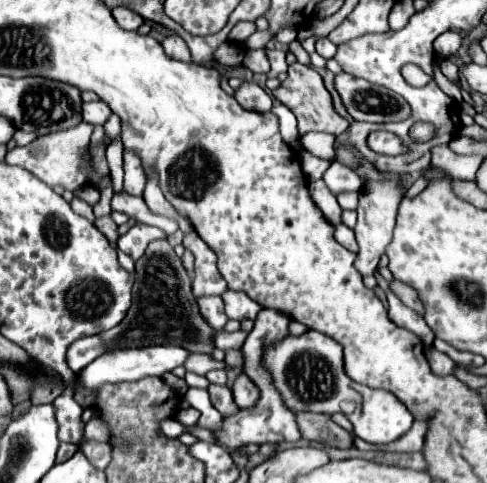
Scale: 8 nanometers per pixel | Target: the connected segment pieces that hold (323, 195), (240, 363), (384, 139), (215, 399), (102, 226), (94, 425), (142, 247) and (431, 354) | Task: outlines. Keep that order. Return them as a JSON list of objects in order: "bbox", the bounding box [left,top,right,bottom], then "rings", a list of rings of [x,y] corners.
[{"bbox":[308,179,342,225],"rings":[[[320,179],[320,181],[312,181],[310,185],[308,185],[308,189],[310,189],[310,195],[312,195],[312,199],[316,201],[316,205],[320,207],[320,211],[324,213],[324,217],[332,223],[332,225],[340,225],[340,213],[342,213],[342,209],[340,209],[340,205],[338,205],[338,201],[336,201],[336,197],[332,195],[332,191],[326,187],[326,183]]]},{"bbox":[226,349,244,369],"rings":[[[226,349],[226,363],[228,363],[228,367],[244,369],[244,353],[242,353],[242,349]]]},{"bbox":[368,131,406,155],"rings":[[[374,131],[368,137],[368,145],[372,151],[384,153],[384,155],[400,155],[406,151],[406,147],[402,145],[402,141],[388,131]]]},{"bbox":[208,385,238,417],"rings":[[[210,385],[208,387],[208,393],[210,393],[210,401],[212,405],[224,415],[224,417],[230,417],[234,413],[238,413],[238,405],[234,403],[232,399],[232,391],[228,387],[220,387],[220,385]]]},{"bbox":[94,215,118,243],"rings":[[[108,215],[108,217],[100,217],[100,219],[96,219],[94,225],[106,235],[108,241],[116,243],[116,239],[118,239],[118,225],[110,219],[110,215]]]},{"bbox":[82,417,108,441],"rings":[[[92,417],[86,425],[84,425],[84,437],[82,441],[108,441],[108,425],[104,425],[104,421],[100,421],[98,417]]]},{"bbox":[118,223,166,261],"rings":[[[136,223],[128,229],[128,233],[120,235],[118,249],[124,251],[126,255],[130,255],[134,261],[138,261],[144,255],[148,243],[154,239],[166,239],[166,233],[158,227],[148,227],[148,225]]]},{"bbox":[426,347,454,375],"rings":[[[434,347],[426,349],[426,359],[428,359],[432,371],[438,373],[438,375],[450,375],[452,369],[454,369],[454,361],[452,361],[448,355],[436,351]]]}]

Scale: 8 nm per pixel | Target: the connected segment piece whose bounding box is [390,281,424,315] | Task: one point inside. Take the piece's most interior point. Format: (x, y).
(407, 294)

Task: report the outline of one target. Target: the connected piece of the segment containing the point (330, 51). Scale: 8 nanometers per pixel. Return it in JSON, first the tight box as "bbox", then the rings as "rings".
{"bbox":[316,37,336,59],"rings":[[[324,37],[324,39],[318,39],[316,41],[316,51],[318,51],[318,55],[322,55],[326,59],[332,59],[334,53],[336,53],[336,45],[330,43],[328,37]]]}

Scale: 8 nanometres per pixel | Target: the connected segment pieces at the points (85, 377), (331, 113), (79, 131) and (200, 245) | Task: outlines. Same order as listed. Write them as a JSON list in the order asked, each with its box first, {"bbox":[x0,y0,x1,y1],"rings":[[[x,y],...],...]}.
[{"bbox":[74,345,190,407],"rings":[[[152,345],[152,347],[142,347],[142,349],[126,349],[126,351],[112,351],[104,353],[98,359],[94,359],[86,369],[80,373],[80,389],[76,391],[74,399],[82,407],[90,407],[94,403],[94,393],[100,385],[104,383],[120,383],[120,381],[138,381],[142,377],[158,375],[162,377],[164,373],[172,371],[178,365],[184,365],[188,359],[190,351],[180,349],[178,345]]]},{"bbox":[276,61,348,137],"rings":[[[294,61],[292,67],[288,69],[286,81],[282,81],[280,89],[276,89],[276,99],[296,115],[300,135],[310,133],[310,131],[324,131],[324,133],[332,133],[334,137],[340,137],[348,129],[348,121],[334,111],[332,97],[314,67],[306,67],[306,65],[300,65],[298,61]]]},{"bbox":[6,123,94,191],"rings":[[[80,123],[76,127],[70,127],[66,131],[58,131],[58,133],[48,133],[48,135],[42,135],[42,137],[36,137],[30,145],[24,145],[24,147],[16,147],[12,151],[8,151],[6,155],[6,163],[8,165],[18,165],[26,171],[30,171],[32,175],[36,175],[40,181],[44,181],[46,185],[54,187],[62,187],[62,189],[68,189],[68,191],[76,191],[78,187],[84,187],[86,185],[86,169],[84,169],[84,163],[86,163],[86,147],[90,145],[90,135],[94,131],[94,125],[90,123]]]},{"bbox":[182,233,228,297],"rings":[[[184,233],[182,245],[196,259],[194,279],[192,279],[194,295],[196,297],[200,297],[200,295],[222,295],[228,289],[228,285],[216,267],[214,251],[196,233]]]}]

